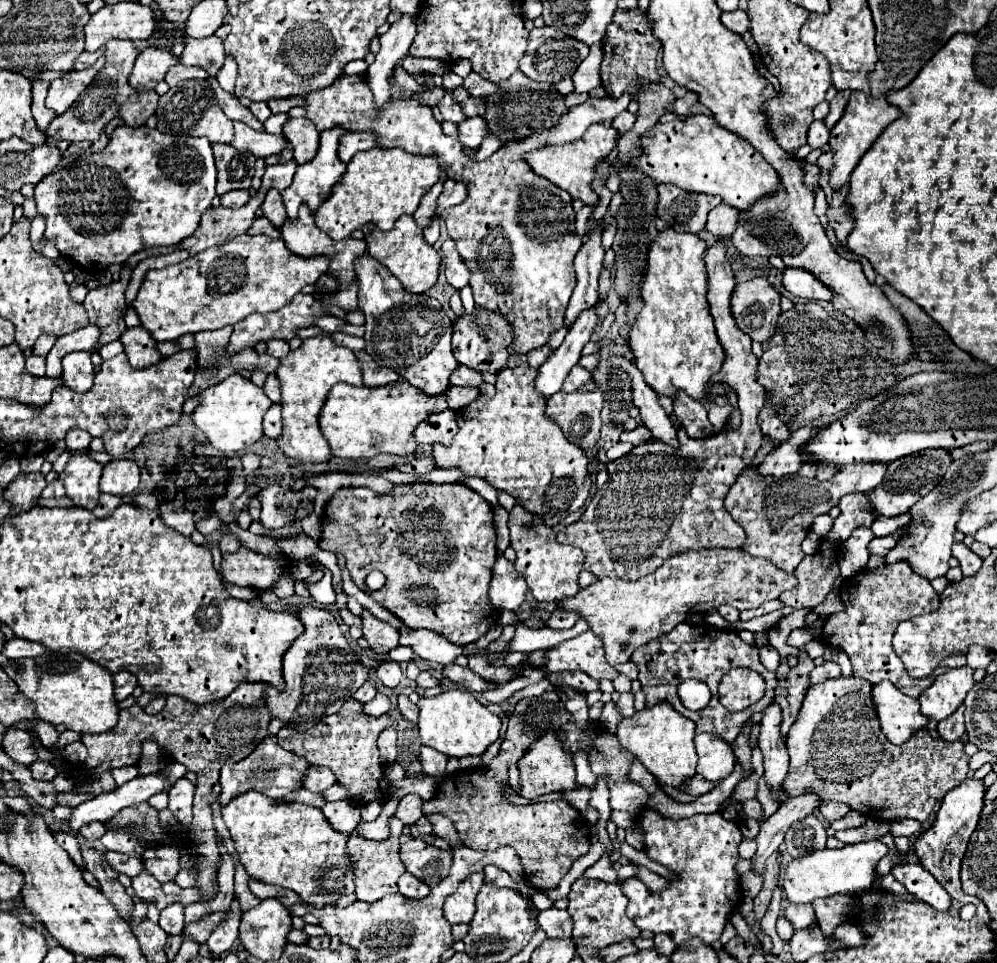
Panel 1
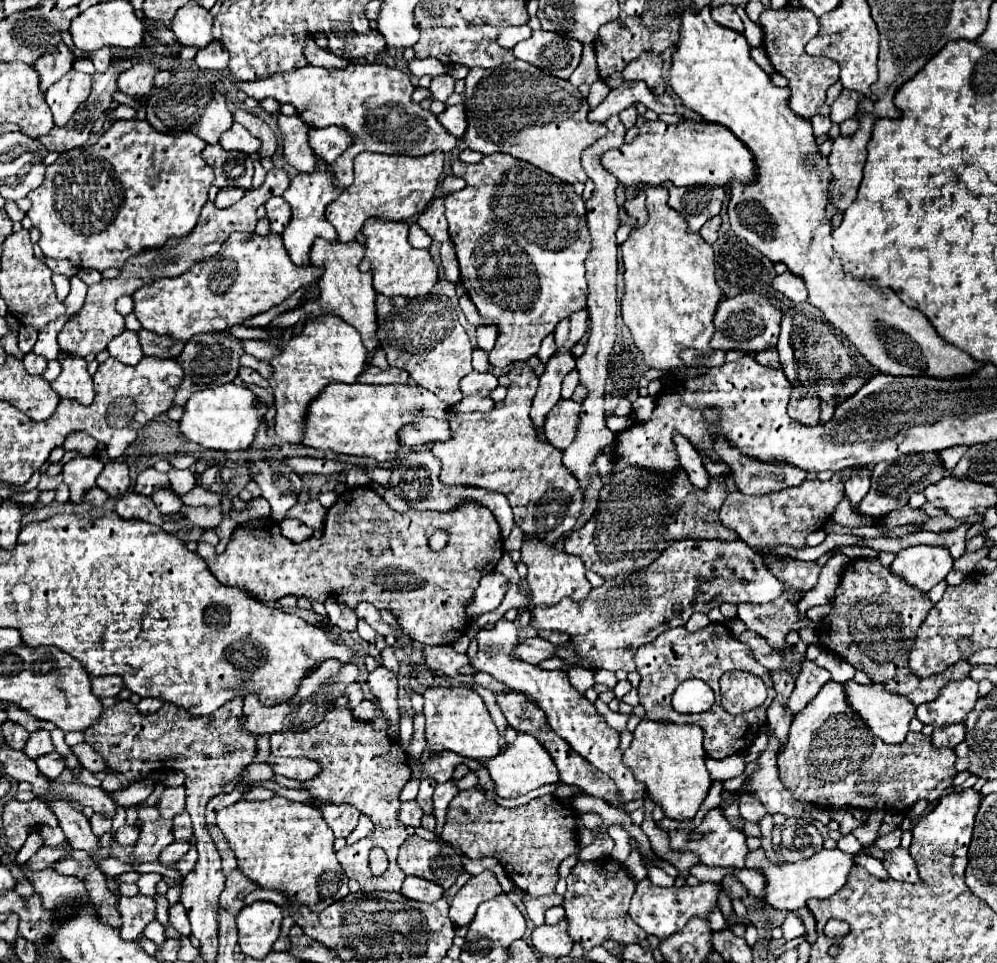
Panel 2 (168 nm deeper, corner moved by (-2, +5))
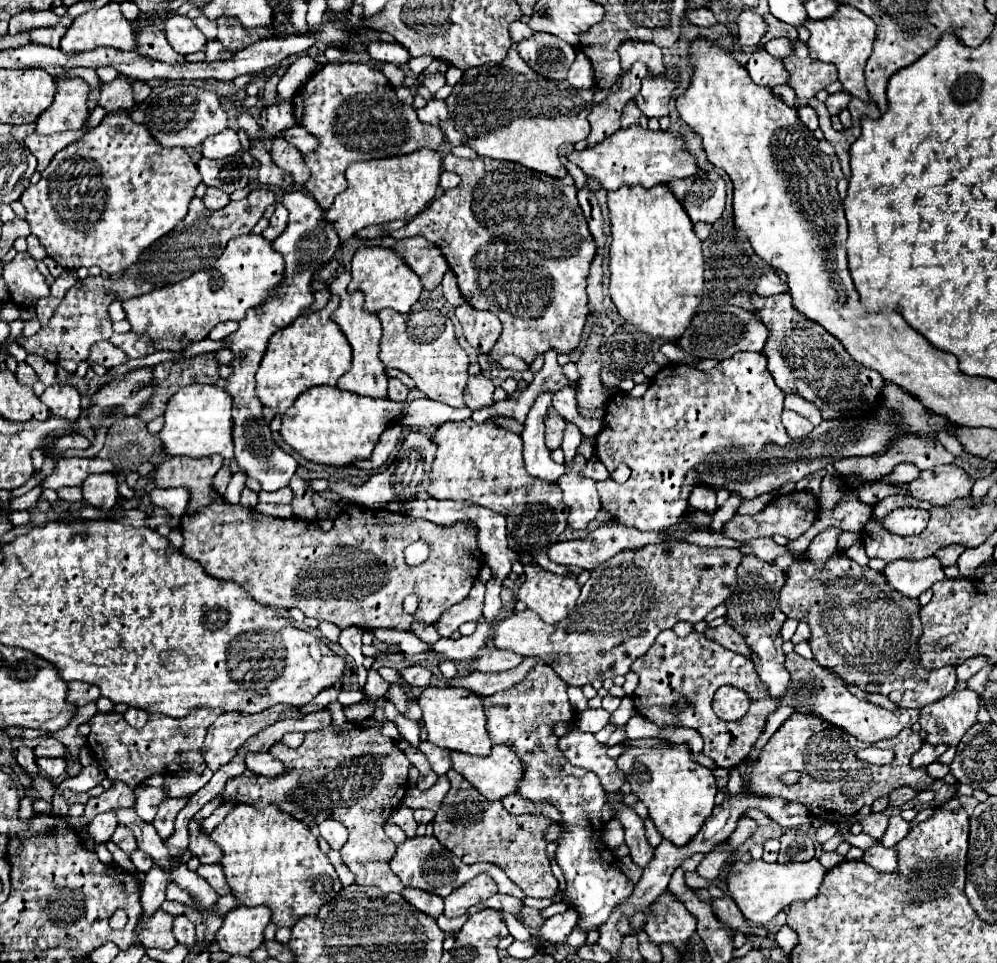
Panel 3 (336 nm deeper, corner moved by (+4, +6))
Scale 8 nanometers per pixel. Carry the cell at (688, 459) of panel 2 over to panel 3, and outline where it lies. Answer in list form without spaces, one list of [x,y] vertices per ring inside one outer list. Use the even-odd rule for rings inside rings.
[[[698,486],[692,496],[690,496],[690,510],[692,512],[708,512],[714,514],[716,512],[716,494],[710,488]]]

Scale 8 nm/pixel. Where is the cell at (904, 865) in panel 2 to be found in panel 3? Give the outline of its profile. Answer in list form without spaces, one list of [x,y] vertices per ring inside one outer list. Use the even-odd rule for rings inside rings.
[[[880,842],[874,844],[872,848],[868,848],[862,856],[862,860],[866,864],[870,864],[874,870],[878,872],[896,872],[898,868],[898,856],[896,856],[896,848],[886,848]]]

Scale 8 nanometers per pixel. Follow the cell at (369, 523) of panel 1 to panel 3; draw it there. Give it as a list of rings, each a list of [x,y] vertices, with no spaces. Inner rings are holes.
[[[208,456],[208,458],[166,458],[152,472],[152,482],[156,488],[188,488],[190,500],[186,514],[180,518],[180,532],[184,536],[182,554],[200,562],[202,568],[218,578],[218,580],[234,580],[242,588],[246,588],[252,598],[264,606],[272,608],[298,608],[308,618],[316,618],[320,622],[332,622],[340,630],[356,626],[362,630],[376,628],[396,628],[410,630],[414,620],[412,614],[404,612],[404,598],[408,594],[416,594],[420,604],[416,610],[416,618],[434,624],[440,620],[442,612],[448,606],[454,606],[458,600],[464,600],[478,580],[478,572],[484,566],[484,556],[476,546],[476,532],[470,526],[436,526],[428,520],[404,518],[404,522],[390,524],[390,514],[384,514],[380,520],[372,520],[372,514],[366,510],[348,508],[336,520],[332,530],[324,532],[316,522],[304,520],[298,516],[292,518],[276,518],[264,516],[260,512],[252,512],[254,508],[246,508],[240,504],[226,502],[214,488],[212,478],[222,468],[224,458]],[[416,540],[424,540],[430,546],[430,556],[420,566],[408,566],[404,562],[404,548]]]

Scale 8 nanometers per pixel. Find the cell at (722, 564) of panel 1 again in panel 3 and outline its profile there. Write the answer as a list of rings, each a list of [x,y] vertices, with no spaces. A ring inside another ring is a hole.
[[[662,540],[636,550],[622,550],[592,570],[568,618],[558,624],[546,624],[532,610],[514,612],[494,624],[492,644],[500,650],[514,650],[520,656],[542,658],[570,686],[586,686],[594,680],[606,680],[618,674],[624,676],[630,672],[630,664],[648,652],[662,630],[672,628],[680,620],[690,624],[702,622],[710,610],[726,602],[736,588],[736,568],[740,560],[742,554],[738,548],[700,548],[684,540]]]

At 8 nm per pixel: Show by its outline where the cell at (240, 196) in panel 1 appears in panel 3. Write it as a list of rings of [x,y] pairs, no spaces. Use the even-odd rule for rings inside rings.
[[[208,188],[204,198],[202,198],[202,202],[204,202],[204,206],[208,210],[220,210],[220,208],[228,206],[230,196],[224,190],[220,190],[220,188]]]

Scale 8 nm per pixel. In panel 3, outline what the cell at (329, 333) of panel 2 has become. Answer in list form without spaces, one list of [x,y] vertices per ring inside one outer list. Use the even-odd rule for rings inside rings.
[[[328,304],[324,310],[318,310],[318,312],[312,312],[312,314],[306,314],[306,316],[298,316],[292,324],[288,324],[286,328],[278,330],[270,340],[268,340],[268,350],[262,358],[262,364],[256,372],[256,394],[258,398],[262,400],[264,406],[272,408],[278,412],[278,418],[270,422],[270,430],[272,432],[278,432],[281,428],[282,420],[280,416],[284,416],[284,412],[288,410],[288,406],[294,404],[294,400],[308,388],[312,386],[322,386],[322,384],[328,384],[328,386],[336,386],[338,378],[344,374],[344,370],[350,368],[352,364],[352,348],[348,346],[348,340],[346,336],[342,334],[340,326],[330,318],[330,314],[334,312],[334,308]]]

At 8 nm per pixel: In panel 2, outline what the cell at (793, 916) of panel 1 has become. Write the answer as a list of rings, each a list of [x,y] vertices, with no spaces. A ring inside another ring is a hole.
[[[788,911],[786,921],[782,923],[782,931],[784,931],[784,939],[794,939],[794,937],[802,935],[806,929],[804,929],[802,919],[794,911]]]

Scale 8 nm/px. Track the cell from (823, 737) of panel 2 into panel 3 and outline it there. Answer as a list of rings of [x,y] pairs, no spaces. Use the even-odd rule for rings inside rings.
[[[792,714],[784,722],[784,726],[764,744],[758,758],[748,764],[748,758],[738,764],[740,776],[744,780],[746,792],[754,796],[780,796],[790,802],[804,804],[812,816],[820,816],[830,824],[838,824],[842,820],[852,818],[862,806],[872,804],[880,796],[888,796],[892,790],[900,786],[910,786],[916,790],[928,790],[934,782],[924,768],[912,768],[910,758],[922,746],[920,734],[912,728],[902,730],[896,738],[880,740],[875,744],[866,744],[852,738],[844,730],[812,716],[812,714]],[[874,746],[894,750],[896,758],[886,766],[872,766],[856,760],[856,752],[860,748]],[[788,770],[798,770],[800,782],[794,786],[786,786],[780,782],[780,776]]]

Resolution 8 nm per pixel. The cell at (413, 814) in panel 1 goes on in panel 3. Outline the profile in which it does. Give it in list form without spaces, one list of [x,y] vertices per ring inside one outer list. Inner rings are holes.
[[[398,806],[394,812],[392,812],[392,822],[396,824],[396,826],[400,826],[402,830],[404,830],[404,834],[406,834],[406,838],[414,838],[416,836],[416,820],[414,820],[414,816],[412,816],[412,810],[408,808],[408,806]]]

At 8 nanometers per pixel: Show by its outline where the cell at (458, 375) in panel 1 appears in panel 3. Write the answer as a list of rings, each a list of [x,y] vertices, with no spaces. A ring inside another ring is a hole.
[[[484,374],[480,376],[470,376],[468,380],[468,386],[464,390],[464,400],[466,400],[466,406],[470,410],[478,410],[478,408],[484,408],[484,406],[492,406],[494,400],[492,400],[492,394],[494,394],[494,382],[490,378],[486,378]]]

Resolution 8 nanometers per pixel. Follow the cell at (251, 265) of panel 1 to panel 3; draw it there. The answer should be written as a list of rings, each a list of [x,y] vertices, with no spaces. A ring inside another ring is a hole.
[[[246,234],[232,238],[224,254],[210,270],[202,270],[186,278],[184,282],[164,286],[122,302],[126,320],[132,324],[132,332],[148,334],[156,350],[180,352],[184,344],[204,340],[208,332],[226,320],[240,322],[248,308],[260,306],[268,292],[278,286],[284,274],[284,258],[262,236]]]

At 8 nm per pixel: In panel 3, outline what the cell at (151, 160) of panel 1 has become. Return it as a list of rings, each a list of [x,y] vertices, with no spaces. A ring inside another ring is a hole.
[[[118,112],[118,114],[108,114],[100,126],[88,130],[84,134],[84,138],[76,140],[72,146],[66,146],[64,150],[60,150],[60,154],[56,154],[56,158],[52,158],[52,164],[48,164],[48,168],[42,172],[42,178],[38,184],[32,184],[24,190],[20,202],[24,204],[28,216],[26,216],[26,222],[30,224],[32,228],[32,234],[44,244],[46,252],[50,258],[54,258],[62,268],[66,270],[78,270],[80,266],[84,268],[92,268],[92,266],[98,266],[102,272],[108,272],[108,274],[116,274],[116,272],[124,272],[128,266],[132,266],[138,256],[142,254],[144,248],[148,248],[152,242],[156,242],[158,238],[162,238],[164,234],[168,234],[188,212],[188,204],[194,196],[194,190],[196,186],[202,182],[200,178],[200,172],[196,168],[196,164],[192,162],[192,158],[188,156],[188,152],[184,148],[162,148],[160,144],[154,142],[152,134],[146,130],[144,124],[136,124],[132,122],[132,118],[126,114],[126,112]]]

